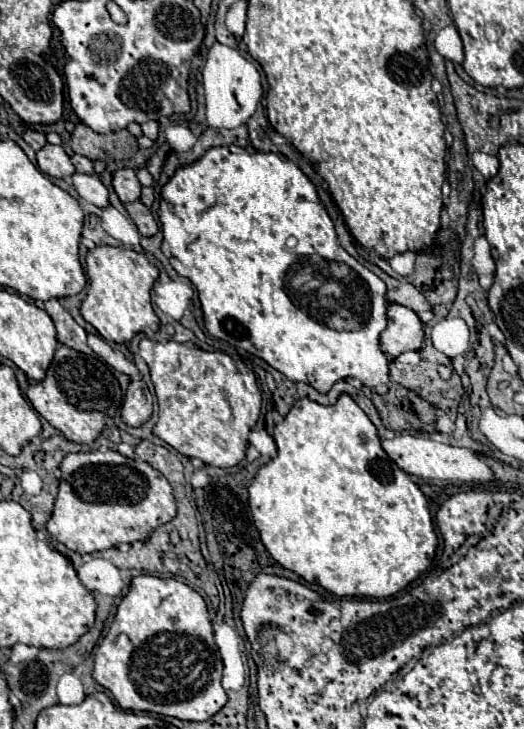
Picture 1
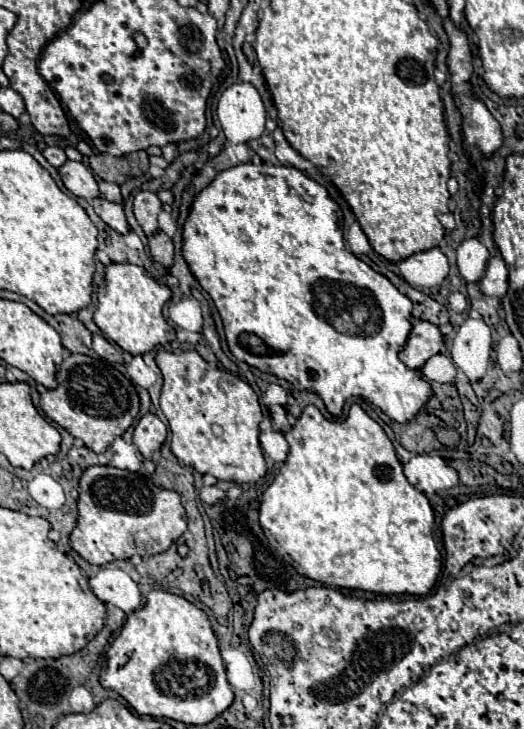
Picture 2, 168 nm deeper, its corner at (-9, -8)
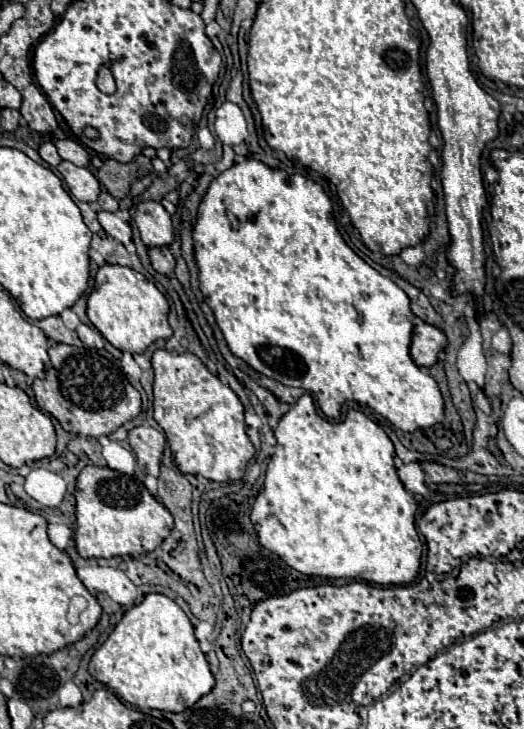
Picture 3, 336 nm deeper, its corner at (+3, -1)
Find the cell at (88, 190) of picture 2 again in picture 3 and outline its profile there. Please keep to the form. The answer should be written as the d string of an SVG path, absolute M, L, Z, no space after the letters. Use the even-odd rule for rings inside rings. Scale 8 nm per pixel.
M62 160L56 166L56 170L64 178L72 196L76 196L82 202L96 202L96 196L100 192L100 182L96 180L96 176L88 168L74 166L72 162Z

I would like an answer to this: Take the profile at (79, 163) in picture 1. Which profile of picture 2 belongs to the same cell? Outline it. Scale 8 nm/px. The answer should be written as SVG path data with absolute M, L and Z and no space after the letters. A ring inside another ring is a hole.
M100 181L100 195L112 203L118 203L118 205L122 205L122 201L124 201L120 187L114 183L108 183L108 181Z

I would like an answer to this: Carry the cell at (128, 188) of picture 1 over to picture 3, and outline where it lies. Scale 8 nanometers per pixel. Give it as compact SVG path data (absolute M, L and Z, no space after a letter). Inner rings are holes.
M138 202L134 222L146 246L168 246L172 242L172 220L160 202Z

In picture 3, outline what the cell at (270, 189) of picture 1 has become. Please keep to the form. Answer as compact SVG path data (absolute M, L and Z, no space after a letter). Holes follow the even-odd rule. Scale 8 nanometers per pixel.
M244 160L240 164L234 164L220 176L216 176L210 186L206 196L202 198L196 214L196 224L192 228L192 240L194 240L194 258L198 264L198 278L200 278L200 290L204 294L206 304L212 308L214 318L228 342L228 348L234 356L242 358L248 366L252 366L256 372L266 374L284 386L298 386L304 390L314 392L318 398L320 410L328 418L338 418L340 408L346 400L354 400L360 404L368 404L374 412L382 414L388 422L392 422L396 428L404 432L414 432L418 428L430 428L436 422L444 418L444 400L438 390L438 384L432 380L430 374L422 372L410 358L408 346L410 346L410 336L412 336L412 312L410 312L410 300L400 290L390 278L382 276L376 272L372 266L368 266L360 256L354 254L352 248L342 240L336 220L332 216L332 202L324 194L322 186L316 184L310 178L304 178L300 174L286 174L284 170L270 168L260 160Z

